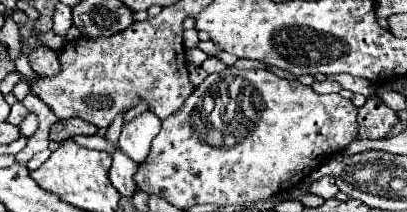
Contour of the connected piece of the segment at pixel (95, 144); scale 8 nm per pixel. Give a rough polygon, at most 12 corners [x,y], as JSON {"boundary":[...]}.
{"boundary":[[75,136],[73,142],[91,150],[105,150],[109,154],[117,146],[103,136]]}

